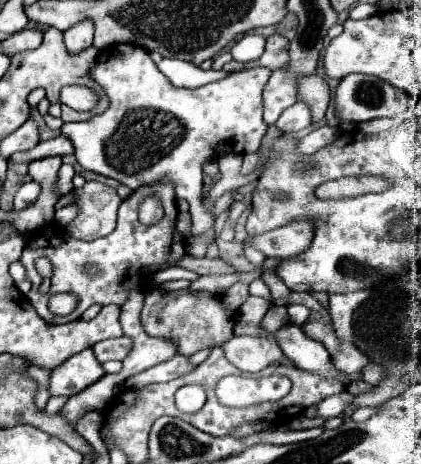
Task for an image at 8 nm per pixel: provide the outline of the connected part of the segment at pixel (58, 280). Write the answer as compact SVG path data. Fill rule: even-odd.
M160 182L160 186L142 186L130 198L126 198L118 210L116 230L104 238L84 242L84 240L76 240L72 236L60 236L60 230L54 226L44 228L42 236L36 234L32 240L34 244L28 244L20 256L20 262L26 268L28 278L32 280L32 290L28 292L30 304L36 308L40 318L44 318L48 324L66 324L66 322L78 320L82 316L82 312L92 304L102 304L102 306L104 304L124 304L128 300L130 290L136 288L136 274L140 274L146 268L152 268L152 266L164 266L164 264L176 266L178 264L180 254L172 254L176 214L178 214L178 210L176 210L176 198L172 194L172 186L170 186L170 182ZM148 196L156 196L164 208L164 216L156 226L144 226L138 220L138 208L140 208L142 200ZM40 256L50 258L50 262L54 264L52 288L48 294L40 294L38 288L42 284L42 278L40 278L40 274L34 274L34 270L36 270L34 260ZM86 264L96 264L100 268L100 272L94 278L88 278L84 274ZM56 292L74 292L80 298L78 308L68 316L50 314L46 308L46 302Z

